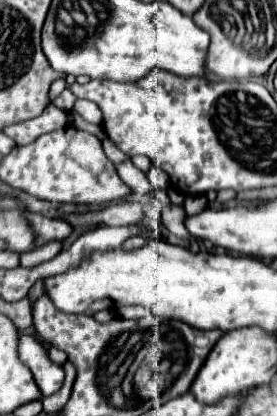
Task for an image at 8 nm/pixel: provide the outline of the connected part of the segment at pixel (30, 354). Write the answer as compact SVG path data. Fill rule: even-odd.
M18 331L18 357L32 371L34 381L36 385L40 385L40 391L44 397L56 393L62 387L64 369L50 361L40 341L36 341L32 335L26 335L22 331Z

